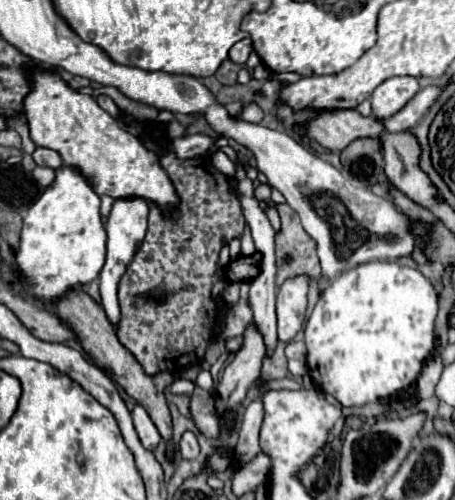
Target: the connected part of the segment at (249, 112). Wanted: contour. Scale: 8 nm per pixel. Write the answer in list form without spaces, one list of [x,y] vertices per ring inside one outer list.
[[[248,103],[248,105],[244,105],[240,117],[244,121],[250,121],[250,123],[260,123],[262,121],[262,109],[256,103]]]

